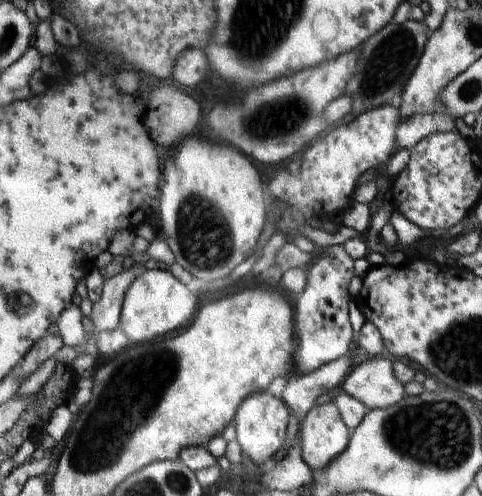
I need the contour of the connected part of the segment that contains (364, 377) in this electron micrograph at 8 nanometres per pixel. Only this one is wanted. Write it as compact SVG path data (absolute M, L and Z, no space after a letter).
M372 358L360 364L343 382L347 395L358 399L368 410L383 409L400 403L404 384L397 379L394 365L384 358Z

